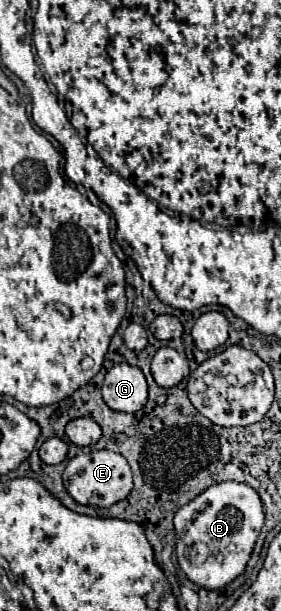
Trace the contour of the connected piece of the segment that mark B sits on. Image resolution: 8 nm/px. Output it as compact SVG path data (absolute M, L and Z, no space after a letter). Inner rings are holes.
M214 484L206 488L200 496L196 496L192 502L182 506L174 516L178 564L194 584L204 586L208 590L224 588L246 570L262 526L262 502L248 484Z

